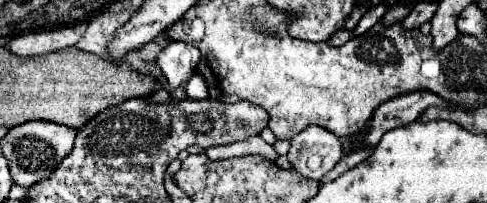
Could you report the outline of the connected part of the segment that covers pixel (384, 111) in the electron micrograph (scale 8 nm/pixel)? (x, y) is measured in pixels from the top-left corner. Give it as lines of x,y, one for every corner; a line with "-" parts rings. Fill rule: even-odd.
431,91
405,93
405,95
399,95
395,99
381,103
381,107
377,107
373,119
367,123
365,143
377,145
381,141
383,133
417,121
429,105
447,107
449,103

